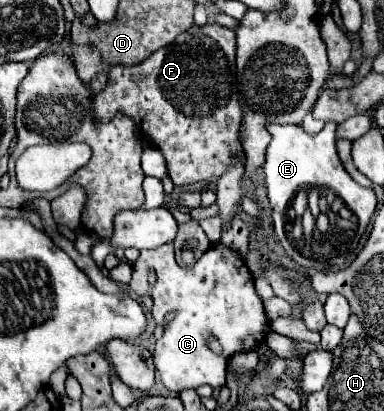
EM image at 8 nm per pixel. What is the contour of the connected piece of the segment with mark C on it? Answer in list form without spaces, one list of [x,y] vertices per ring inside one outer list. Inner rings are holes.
[[[172,242],[162,244],[154,250],[142,250],[138,260],[132,266],[134,266],[134,272],[132,272],[132,280],[128,284],[130,290],[138,298],[144,298],[144,296],[152,298],[152,316],[154,316],[156,324],[164,328],[162,338],[156,342],[154,364],[160,372],[162,384],[168,390],[180,392],[184,388],[198,388],[202,384],[210,384],[212,388],[224,386],[224,374],[226,374],[226,364],[228,364],[230,356],[234,356],[236,352],[254,350],[266,340],[270,324],[268,324],[268,318],[264,312],[264,304],[254,290],[254,276],[250,274],[248,266],[244,266],[244,260],[240,258],[240,254],[236,250],[224,246],[222,242],[212,242],[210,248],[200,258],[200,262],[196,262],[192,268],[182,268],[176,264]],[[170,310],[176,312],[176,318],[172,322],[164,322],[164,316]],[[210,336],[214,336],[222,344],[224,352],[220,356],[208,348]]]

